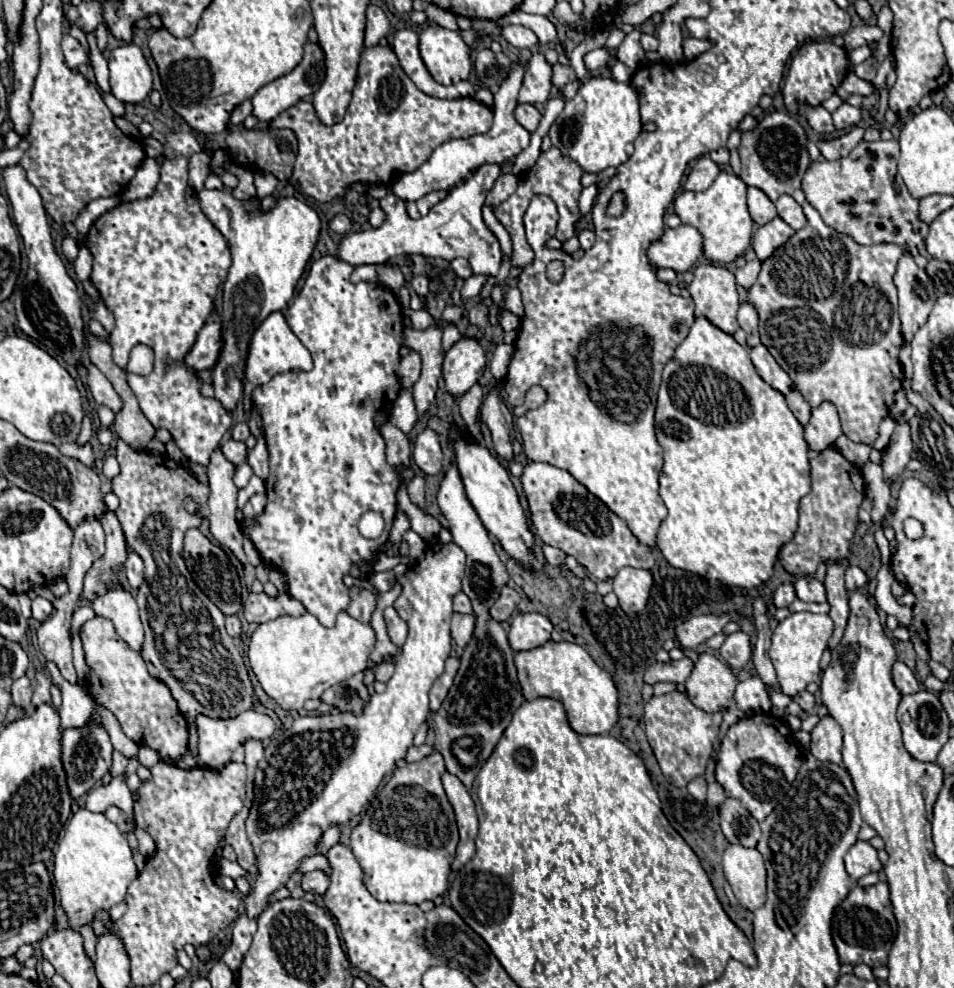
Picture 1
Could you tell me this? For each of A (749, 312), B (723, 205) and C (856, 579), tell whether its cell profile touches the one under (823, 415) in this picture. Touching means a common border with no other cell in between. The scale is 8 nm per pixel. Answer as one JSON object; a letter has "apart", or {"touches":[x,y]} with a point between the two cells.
{"A":"apart","B":"apart","C":"apart"}

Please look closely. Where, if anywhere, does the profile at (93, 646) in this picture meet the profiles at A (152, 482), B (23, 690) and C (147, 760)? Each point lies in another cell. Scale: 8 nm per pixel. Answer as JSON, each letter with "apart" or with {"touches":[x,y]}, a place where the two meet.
{"A":{"touches":[174,698]},"B":"apart","C":{"touches":[152,749]}}

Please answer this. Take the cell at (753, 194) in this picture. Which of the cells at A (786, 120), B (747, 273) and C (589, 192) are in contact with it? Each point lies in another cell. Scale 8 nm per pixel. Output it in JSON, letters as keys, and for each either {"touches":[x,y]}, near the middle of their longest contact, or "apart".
{"A":{"touches":[763,192]},"B":"apart","C":"apart"}

